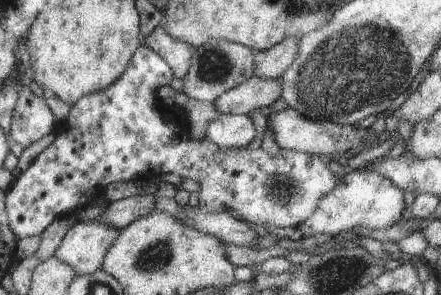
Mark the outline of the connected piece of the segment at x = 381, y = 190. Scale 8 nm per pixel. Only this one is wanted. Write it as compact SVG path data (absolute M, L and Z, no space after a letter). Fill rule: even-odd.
M353 169L352 172L345 174L345 176L341 178L341 183L337 184L337 187L333 188L333 191L330 191L326 196L321 196L316 211L314 211L312 216L309 216L304 223L300 223L297 228L303 236L333 234L334 237L340 232L352 230L355 227L371 230L385 229L401 219L403 210L403 191L397 188L391 180L387 180L385 176L379 176L377 172Z

